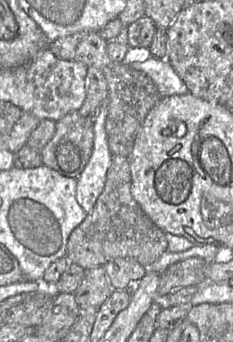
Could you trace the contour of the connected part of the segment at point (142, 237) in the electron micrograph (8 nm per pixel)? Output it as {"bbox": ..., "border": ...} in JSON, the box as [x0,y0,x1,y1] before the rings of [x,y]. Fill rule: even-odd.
{"bbox":[65,156,168,269],"border":[[[114,156],[106,183],[94,208],[69,236],[65,257],[83,269],[103,267],[118,258],[134,259],[143,267],[168,251],[166,233],[144,213],[131,194],[131,170],[127,157]]]}

